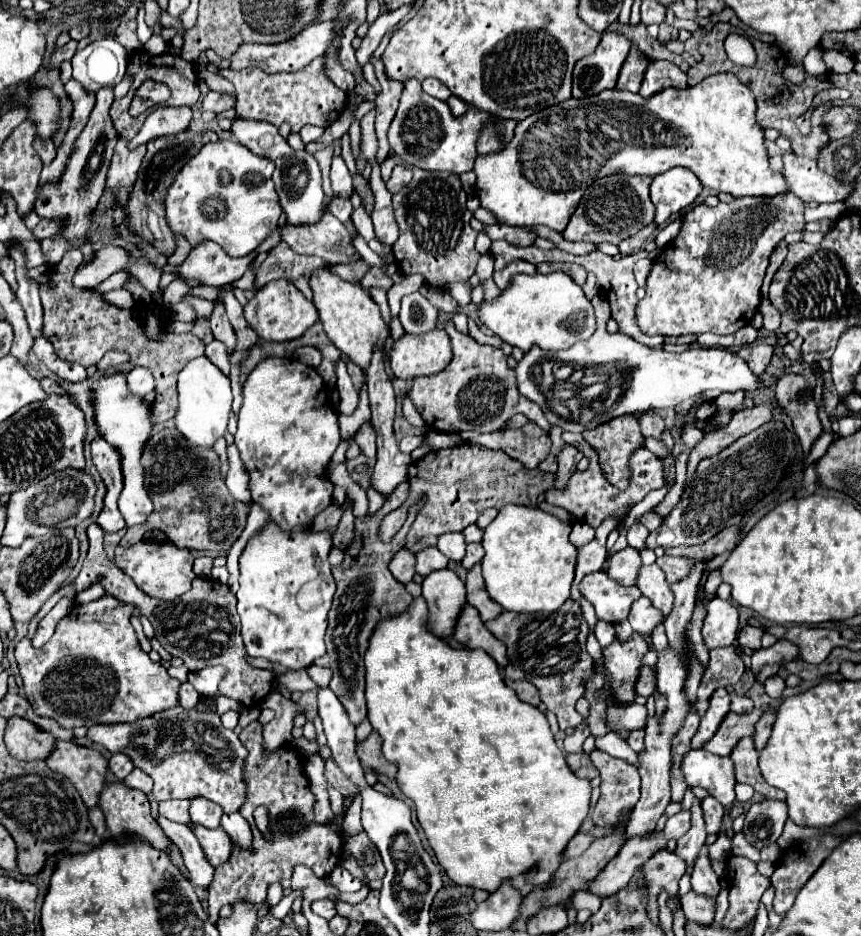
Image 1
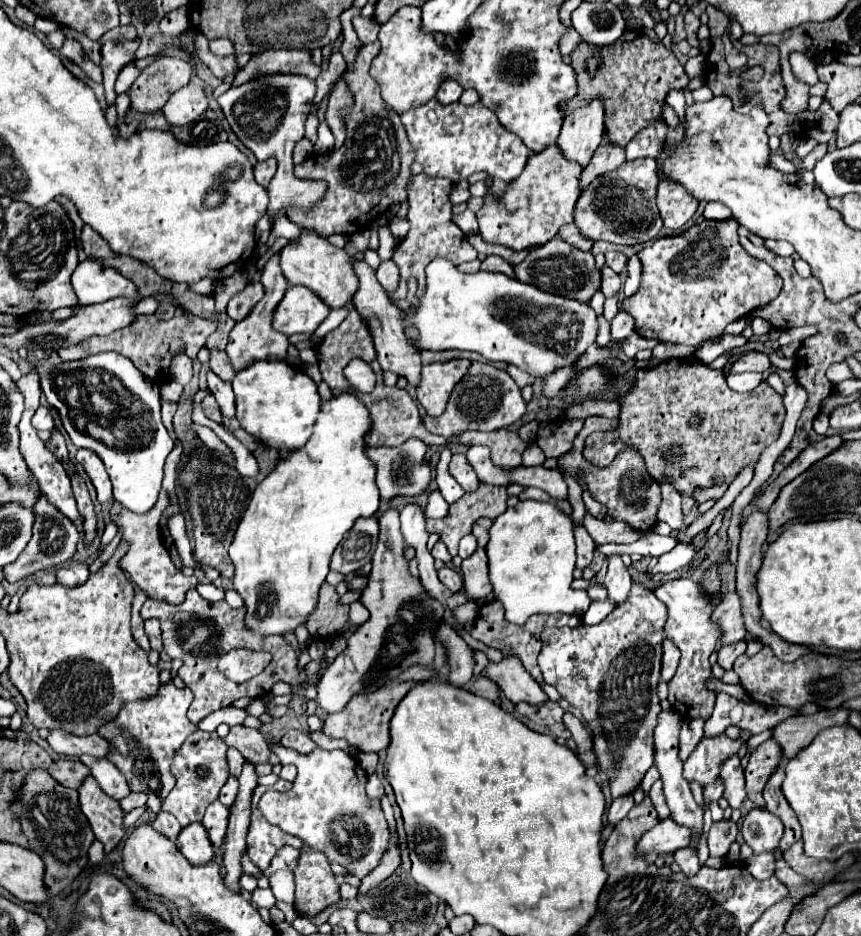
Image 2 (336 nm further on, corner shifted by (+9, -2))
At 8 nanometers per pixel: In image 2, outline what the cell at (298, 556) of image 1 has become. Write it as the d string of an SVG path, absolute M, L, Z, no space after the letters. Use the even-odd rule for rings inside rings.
M340 393L340 395L334 395L330 401L322 401L322 409L320 409L320 421L316 423L316 429L314 429L314 435L310 437L310 441L300 447L298 451L292 451L288 453L284 459L278 459L276 467L258 483L246 511L244 511L244 517L234 533L234 539L232 539L232 545L230 545L230 559L236 567L236 577L234 577L234 589L242 595L246 607L248 607L248 613L246 613L246 623L250 629L254 629L256 633L262 633L262 635L284 635L286 631L294 631L300 623L306 623L308 621L308 615L314 611L316 607L316 601L318 601L318 591L320 591L320 585L324 583L326 575L328 575L328 563L330 563L330 557L336 549L336 545L342 541L344 533L350 531L350 527L356 523L358 517L372 517L376 511L378 511L378 505L380 505L380 497L378 497L378 487L374 483L376 479L376 467L374 467L374 461L366 455L366 435L370 431L370 415L366 411L366 405L354 397L352 393Z

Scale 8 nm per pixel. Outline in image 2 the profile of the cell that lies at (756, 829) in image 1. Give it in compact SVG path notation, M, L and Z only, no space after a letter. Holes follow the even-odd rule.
M754 809L742 819L744 841L754 849L754 853L776 849L782 839L782 833L782 821L766 809Z

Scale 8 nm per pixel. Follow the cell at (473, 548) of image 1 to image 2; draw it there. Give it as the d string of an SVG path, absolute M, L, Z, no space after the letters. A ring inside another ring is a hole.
M468 534L462 538L462 541L459 542L458 547L458 555L462 557L462 559L466 559L466 557L470 557L472 553L474 553L474 549L477 549L477 540L473 534Z

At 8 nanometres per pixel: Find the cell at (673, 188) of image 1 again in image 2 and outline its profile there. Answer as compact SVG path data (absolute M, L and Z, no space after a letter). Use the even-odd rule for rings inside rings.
M660 181L658 185L658 209L668 229L680 229L698 209L698 199L686 191L680 183Z

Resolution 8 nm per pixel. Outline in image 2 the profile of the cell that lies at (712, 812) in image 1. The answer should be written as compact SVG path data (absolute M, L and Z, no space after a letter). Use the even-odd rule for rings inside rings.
M718 821L712 825L708 833L708 847L710 847L710 857L720 857L724 859L730 851L730 845L736 841L738 827L732 821Z

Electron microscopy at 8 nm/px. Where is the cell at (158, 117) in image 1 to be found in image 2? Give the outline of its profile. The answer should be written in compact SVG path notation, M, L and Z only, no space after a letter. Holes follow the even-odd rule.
M186 85L176 91L164 105L164 115L170 125L186 125L196 121L208 109L208 95L200 85Z

